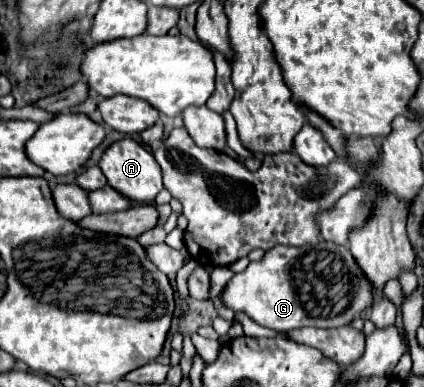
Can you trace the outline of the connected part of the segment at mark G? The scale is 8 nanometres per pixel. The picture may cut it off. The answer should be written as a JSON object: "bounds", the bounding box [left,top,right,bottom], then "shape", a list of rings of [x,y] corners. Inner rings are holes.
{"bounds":[221,240,369,332],"shape":[[[319,240],[315,246],[275,246],[265,252],[261,260],[235,274],[225,290],[221,302],[235,314],[245,312],[259,326],[275,332],[289,332],[303,326],[337,328],[353,320],[353,316],[369,308],[369,282],[357,270],[349,248]]]}

